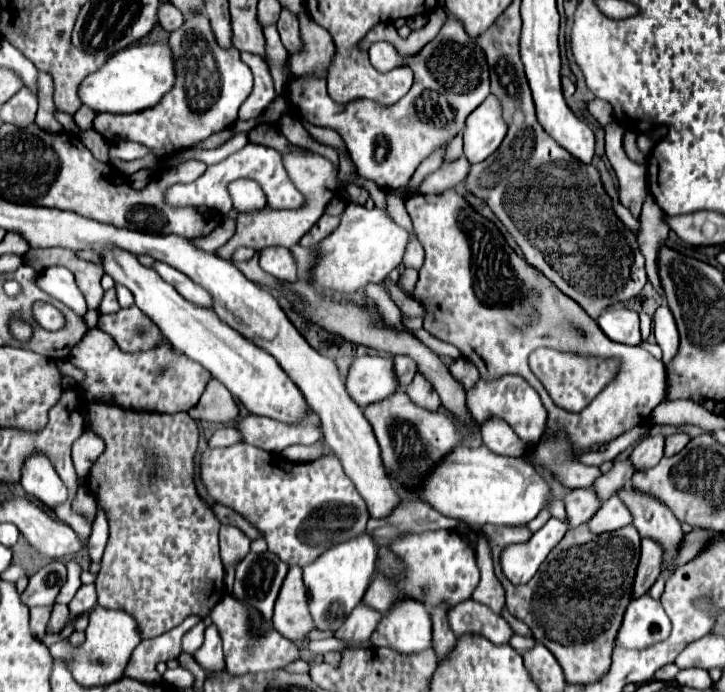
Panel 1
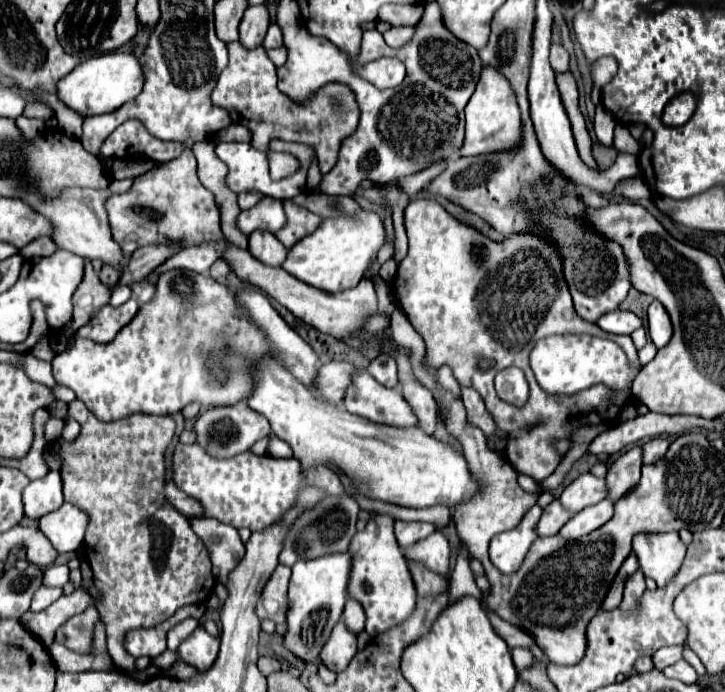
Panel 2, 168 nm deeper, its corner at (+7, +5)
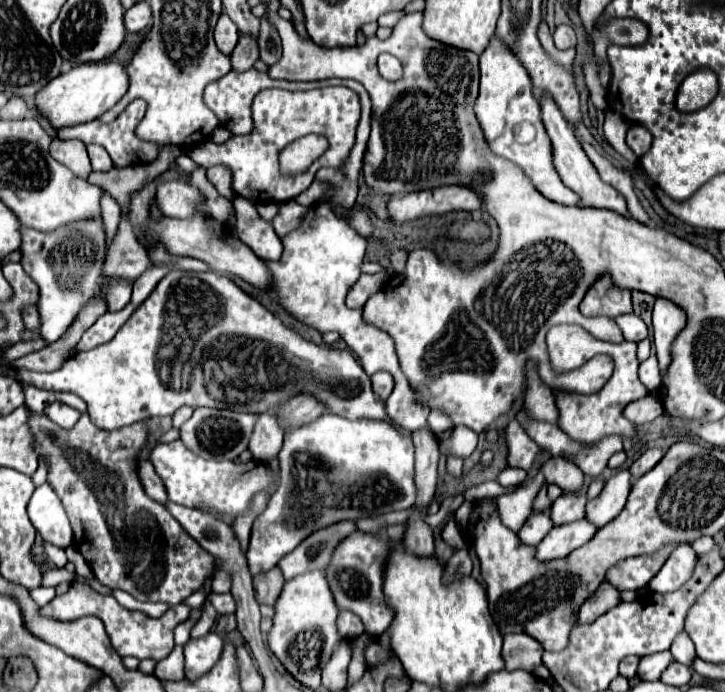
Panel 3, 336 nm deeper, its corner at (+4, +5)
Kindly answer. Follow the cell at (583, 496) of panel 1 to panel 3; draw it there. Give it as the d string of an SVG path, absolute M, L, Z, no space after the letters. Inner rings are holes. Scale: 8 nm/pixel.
M534 512L526 524L522 526L522 530L518 532L518 538L524 542L524 544L530 544L530 546L538 546L542 542L542 538L554 528L554 522L550 520L550 514L548 512Z

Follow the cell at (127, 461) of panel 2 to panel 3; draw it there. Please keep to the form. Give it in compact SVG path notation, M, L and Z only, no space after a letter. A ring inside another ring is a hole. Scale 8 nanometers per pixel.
M32 412L30 428L34 446L40 456L48 458L48 482L60 496L74 530L74 546L84 556L96 580L110 588L120 588L140 602L164 602L168 606L184 602L190 594L200 590L206 578L214 572L214 558L200 548L200 544L170 516L170 512L152 500L138 478L138 452L148 442L146 422L122 426L118 430L96 428L88 414L82 414L72 430L54 424L46 414Z

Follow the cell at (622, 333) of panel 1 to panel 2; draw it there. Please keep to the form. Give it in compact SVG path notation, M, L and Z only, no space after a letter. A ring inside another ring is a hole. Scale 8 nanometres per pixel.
M615 310L611 314L601 316L597 324L609 334L631 334L633 330L641 328L641 318L627 310Z

